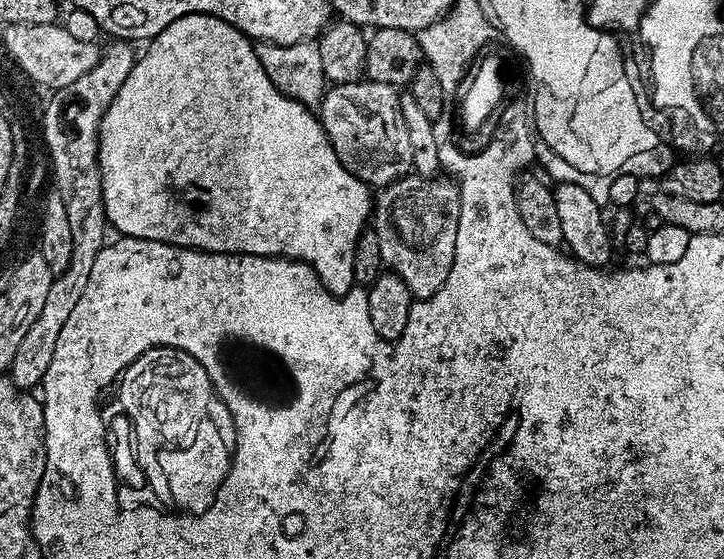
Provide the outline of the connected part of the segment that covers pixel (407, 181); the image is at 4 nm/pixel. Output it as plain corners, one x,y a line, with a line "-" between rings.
415,174
401,176
387,188
379,189
374,200
374,231
378,234
378,250
384,259
384,268
401,276
416,300
438,294
454,266
458,218
462,215
462,192
457,185
455,188
450,181
440,179

